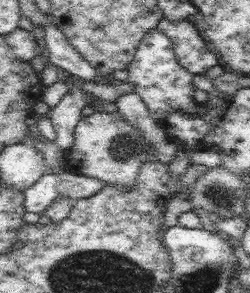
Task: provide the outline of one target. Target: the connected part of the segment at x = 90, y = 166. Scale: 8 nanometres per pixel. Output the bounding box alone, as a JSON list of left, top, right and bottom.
[65,110,155,190]

